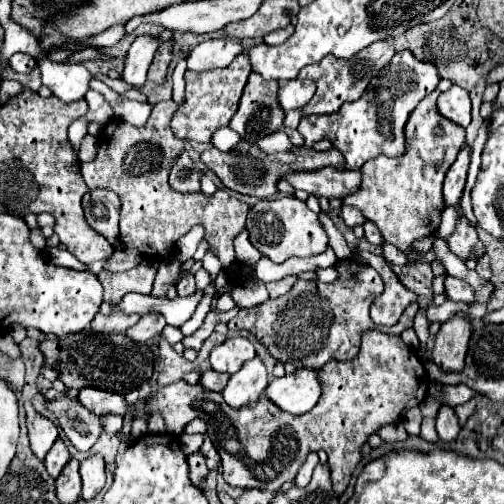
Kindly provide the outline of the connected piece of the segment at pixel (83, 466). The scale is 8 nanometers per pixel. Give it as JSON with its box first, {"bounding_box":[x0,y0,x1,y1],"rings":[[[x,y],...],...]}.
{"bounding_box":[80,455,106,499],"rings":[[[92,455],[80,463],[80,477],[82,477],[82,499],[94,499],[98,491],[102,491],[106,483],[104,473],[104,459],[102,455]]]}

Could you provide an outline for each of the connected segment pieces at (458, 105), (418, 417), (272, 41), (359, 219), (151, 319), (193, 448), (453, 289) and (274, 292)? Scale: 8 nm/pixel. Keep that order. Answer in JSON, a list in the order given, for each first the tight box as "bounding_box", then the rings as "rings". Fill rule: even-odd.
[{"bounding_box":[436,85,470,127],"rings":[[[452,85],[450,91],[440,93],[436,101],[436,109],[442,117],[458,123],[460,127],[470,125],[470,95],[466,89]]]},{"bounding_box":[404,407,422,435],"rings":[[[412,407],[408,413],[406,413],[406,419],[404,419],[404,427],[410,435],[418,435],[420,433],[420,423],[422,423],[422,413],[418,407]]]},{"bounding_box":[264,25,294,45],"rings":[[[288,25],[288,27],[284,27],[284,29],[278,29],[278,31],[272,31],[272,33],[264,35],[264,43],[266,43],[266,45],[280,45],[280,43],[284,43],[292,33],[294,33],[294,27]]]},{"bounding_box":[342,205,364,227],"rings":[[[342,205],[342,217],[344,217],[344,223],[348,227],[356,227],[356,225],[364,225],[364,215],[356,209],[356,207],[350,207],[350,205]]]},{"bounding_box":[126,315,164,343],"rings":[[[144,315],[134,327],[130,327],[126,331],[126,335],[138,343],[146,343],[150,341],[152,337],[160,335],[162,329],[164,329],[164,319],[160,319],[160,315]]]},{"bounding_box":[179,433,204,456],"rings":[[[184,433],[179,440],[184,454],[189,456],[199,451],[204,440],[204,435]]]},{"bounding_box":[444,275,474,303],"rings":[[[446,275],[446,279],[444,279],[444,295],[450,301],[474,303],[474,291],[472,291],[472,287],[466,281],[456,279],[456,277],[450,277],[450,275]]]},{"bounding_box":[266,275,296,299],"rings":[[[288,275],[288,277],[284,277],[284,279],[278,279],[278,281],[272,281],[272,283],[266,283],[266,289],[268,289],[270,299],[276,299],[276,297],[284,295],[294,283],[296,283],[296,275]]]}]

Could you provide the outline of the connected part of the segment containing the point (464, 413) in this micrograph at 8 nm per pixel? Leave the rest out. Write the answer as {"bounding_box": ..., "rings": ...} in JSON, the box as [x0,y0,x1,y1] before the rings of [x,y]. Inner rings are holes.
{"bounding_box":[454,399,476,427],"rings":[[[470,399],[468,403],[454,407],[454,411],[456,411],[456,415],[458,415],[458,419],[460,419],[460,425],[462,425],[462,427],[466,425],[466,419],[470,419],[470,415],[474,413],[474,409],[476,409],[476,399]]]}

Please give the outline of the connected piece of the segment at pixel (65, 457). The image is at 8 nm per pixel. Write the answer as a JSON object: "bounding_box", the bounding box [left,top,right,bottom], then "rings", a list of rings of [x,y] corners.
{"bounding_box":[44,439,70,479],"rings":[[[58,439],[58,441],[52,445],[52,451],[46,455],[44,467],[46,467],[46,471],[50,473],[50,477],[56,479],[56,477],[60,475],[62,467],[64,467],[68,461],[70,461],[68,449],[66,449],[66,445],[62,443],[62,439]]]}

